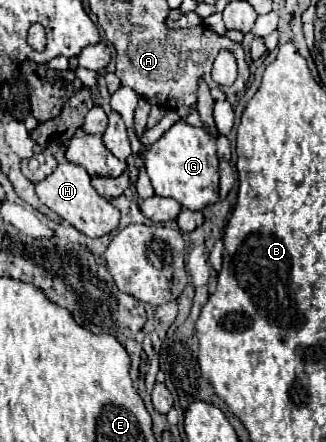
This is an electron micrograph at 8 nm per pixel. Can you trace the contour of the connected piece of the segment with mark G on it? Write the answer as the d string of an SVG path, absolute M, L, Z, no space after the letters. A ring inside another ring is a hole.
M184 119L174 123L156 143L146 149L146 171L158 197L172 197L190 211L218 203L218 155L216 141L206 129L188 125Z

